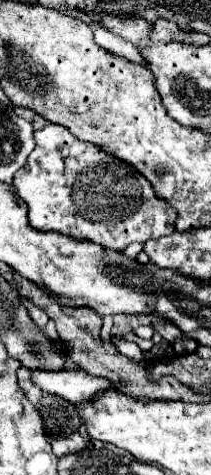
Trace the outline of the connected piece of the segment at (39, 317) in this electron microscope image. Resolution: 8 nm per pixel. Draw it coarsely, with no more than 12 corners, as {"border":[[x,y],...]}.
{"border":[[18,295],[40,328],[49,321],[47,314],[27,298]]}

